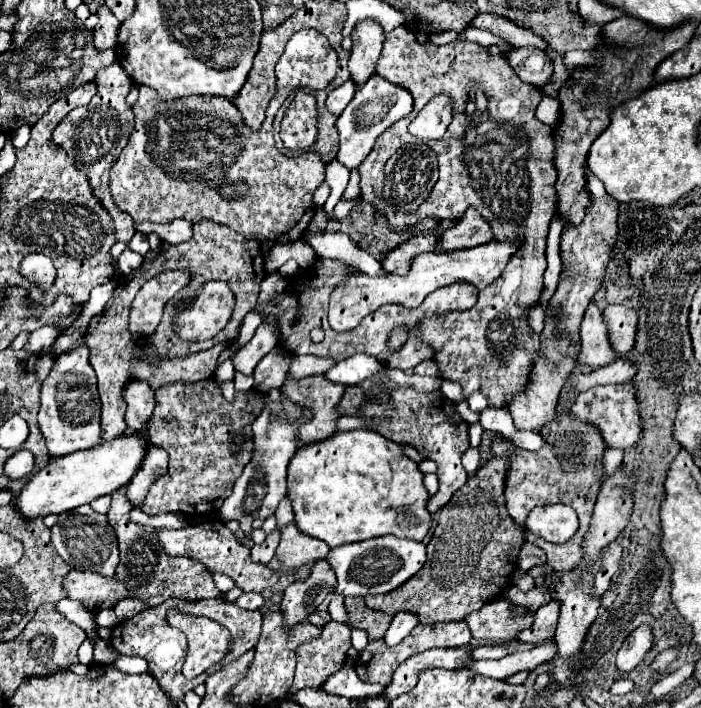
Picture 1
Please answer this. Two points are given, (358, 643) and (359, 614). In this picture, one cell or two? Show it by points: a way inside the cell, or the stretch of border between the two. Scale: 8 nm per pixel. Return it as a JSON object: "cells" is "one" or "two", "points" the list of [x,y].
{"cells":"two","points":[[349,625],[366,630],[366,632],[368,632],[369,640]]}

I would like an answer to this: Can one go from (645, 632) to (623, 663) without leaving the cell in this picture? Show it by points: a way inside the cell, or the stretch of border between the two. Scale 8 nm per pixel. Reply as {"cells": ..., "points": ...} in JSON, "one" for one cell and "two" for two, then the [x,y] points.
{"cells":"one","points":[[624,659]]}

